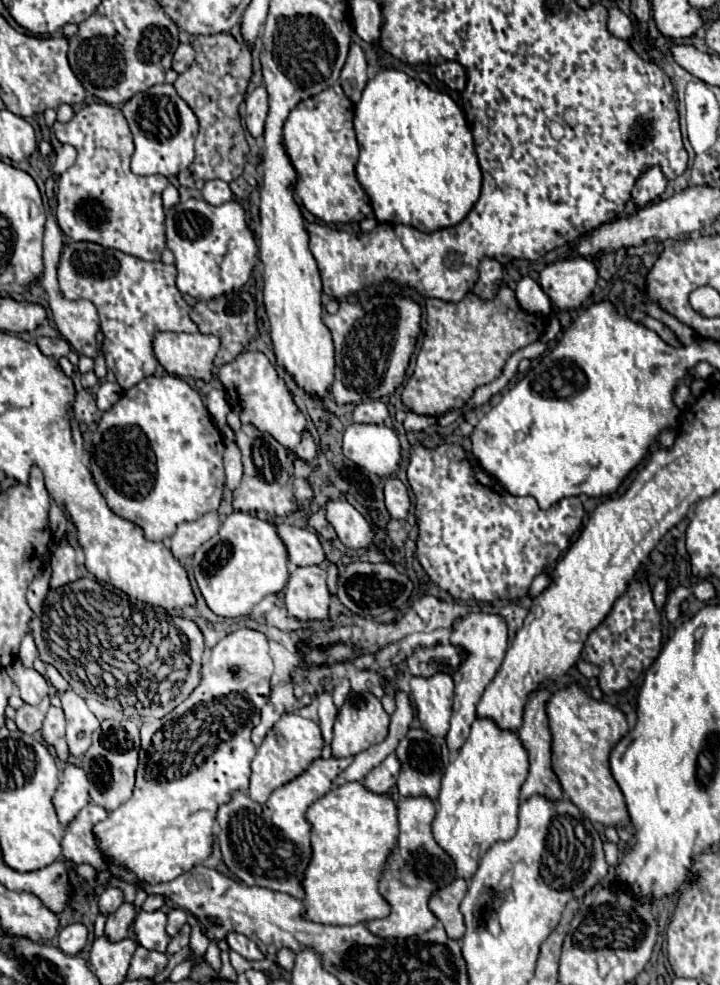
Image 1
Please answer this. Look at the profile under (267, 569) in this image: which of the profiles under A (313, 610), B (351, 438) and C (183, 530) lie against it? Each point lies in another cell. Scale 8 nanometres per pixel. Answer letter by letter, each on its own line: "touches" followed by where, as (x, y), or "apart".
A: touches (287, 582)
B: apart
C: touches (207, 540)

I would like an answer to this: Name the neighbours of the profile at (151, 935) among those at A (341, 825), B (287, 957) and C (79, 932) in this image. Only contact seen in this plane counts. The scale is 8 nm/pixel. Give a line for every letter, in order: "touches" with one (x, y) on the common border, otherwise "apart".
A: apart
B: apart
C: apart

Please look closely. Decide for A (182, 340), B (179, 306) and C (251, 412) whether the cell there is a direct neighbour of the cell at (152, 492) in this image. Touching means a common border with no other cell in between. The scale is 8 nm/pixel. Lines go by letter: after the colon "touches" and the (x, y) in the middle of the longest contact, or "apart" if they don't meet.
A: touches (178, 377)
B: touches (138, 383)
C: apart

